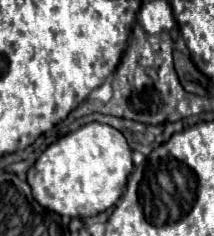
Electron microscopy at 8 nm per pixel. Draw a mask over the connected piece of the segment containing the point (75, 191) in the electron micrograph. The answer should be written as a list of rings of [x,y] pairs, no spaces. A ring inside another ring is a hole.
[[[86,123],[60,137],[38,157],[28,169],[28,183],[42,207],[86,219],[110,209],[120,199],[132,167],[132,149],[118,129],[104,123]]]

